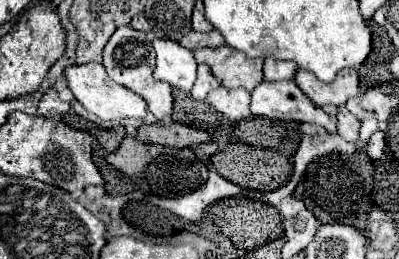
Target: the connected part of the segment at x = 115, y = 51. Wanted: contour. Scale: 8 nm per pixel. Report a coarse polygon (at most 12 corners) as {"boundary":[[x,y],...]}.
{"boundary":[[120,26],[102,64],[114,82],[142,96],[158,120],[172,114],[172,88],[154,80],[146,32]]}

